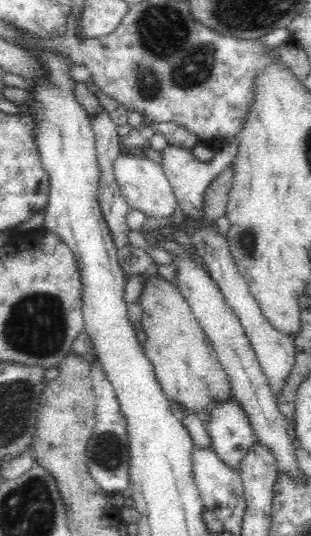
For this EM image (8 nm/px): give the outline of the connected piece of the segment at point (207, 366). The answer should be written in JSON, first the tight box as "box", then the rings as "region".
{"box":[137,275,233,415],"region":[[[148,275],[137,301],[142,306],[142,329],[148,336],[143,344],[144,353],[152,362],[154,374],[166,397],[183,409],[201,415],[208,413],[212,403],[224,403],[233,397],[229,375],[176,284],[161,275]]]}

